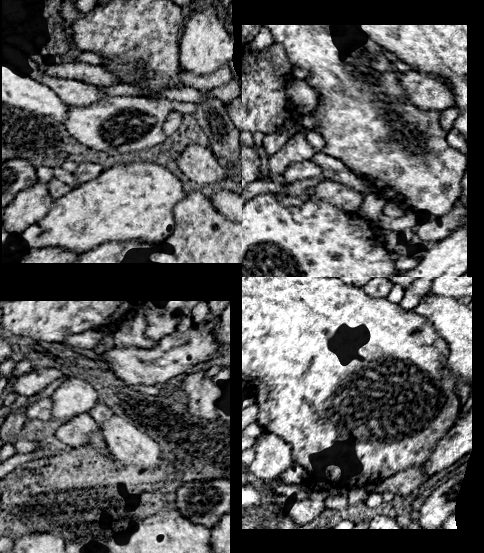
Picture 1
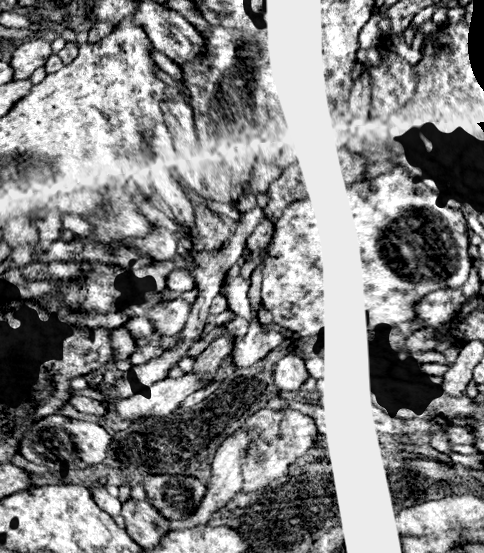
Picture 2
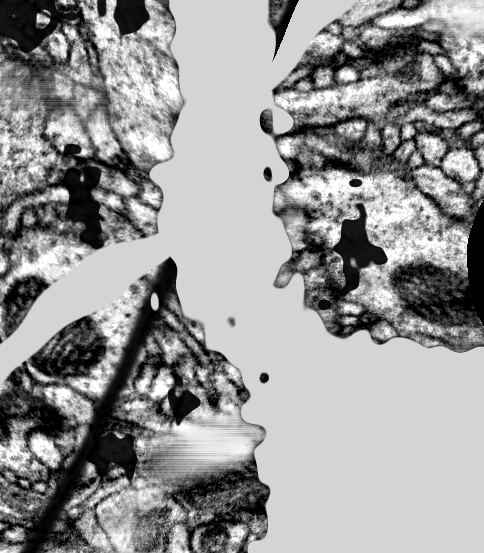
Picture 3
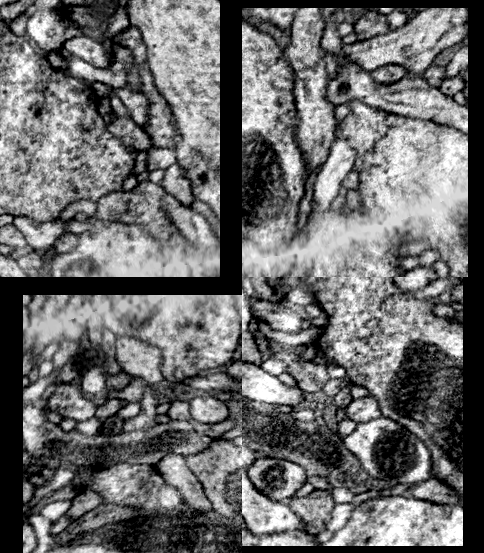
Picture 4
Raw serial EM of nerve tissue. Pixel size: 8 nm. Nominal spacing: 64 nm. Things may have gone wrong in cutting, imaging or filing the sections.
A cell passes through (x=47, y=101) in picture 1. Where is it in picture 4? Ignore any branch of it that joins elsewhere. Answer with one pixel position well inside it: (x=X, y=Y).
(x=246, y=379)

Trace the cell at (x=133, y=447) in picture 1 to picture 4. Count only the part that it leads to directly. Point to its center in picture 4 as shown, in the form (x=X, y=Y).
(x=262, y=515)

